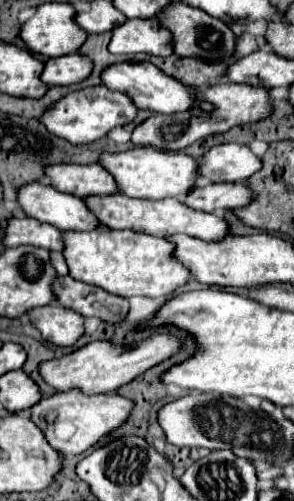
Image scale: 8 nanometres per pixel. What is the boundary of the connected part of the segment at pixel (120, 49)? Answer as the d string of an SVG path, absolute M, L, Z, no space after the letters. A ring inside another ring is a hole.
M127 20L119 28L111 30L109 52L113 54L153 54L153 56L169 56L171 48L171 32L167 32L155 20Z

